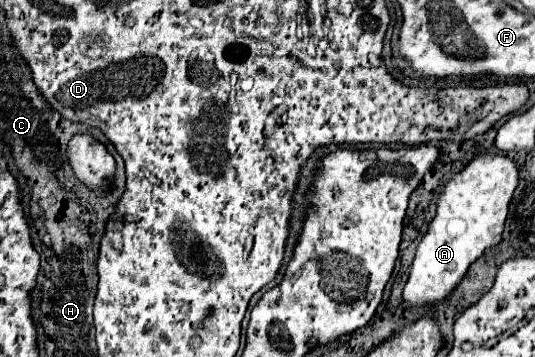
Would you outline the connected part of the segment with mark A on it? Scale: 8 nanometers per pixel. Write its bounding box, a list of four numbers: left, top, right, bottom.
[403,155,519,307]

